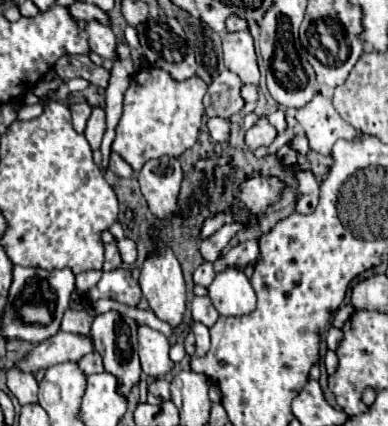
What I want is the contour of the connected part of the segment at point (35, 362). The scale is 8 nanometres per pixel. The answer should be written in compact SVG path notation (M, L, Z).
M58 331L52 339L42 341L30 355L18 361L22 371L36 373L38 369L48 369L64 361L80 361L84 355L94 353L94 341L90 335L76 335Z

